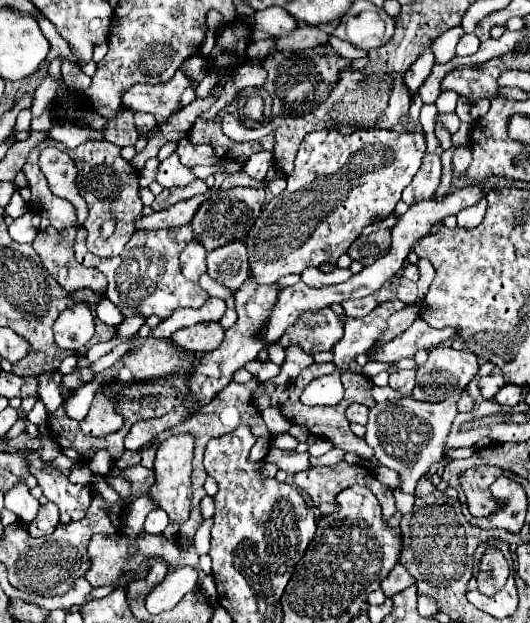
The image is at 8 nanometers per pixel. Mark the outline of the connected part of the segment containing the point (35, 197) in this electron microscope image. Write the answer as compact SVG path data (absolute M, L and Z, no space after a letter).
M41 145L36 147L38 154L30 154L26 164L23 167L23 172L28 181L28 187L31 191L31 201L38 207L40 213L44 213L50 219L50 225L58 231L68 229L68 227L76 227L76 213L74 207L64 201L58 199L56 195L50 193L46 177L42 175L42 171L38 165L38 159L42 150Z

